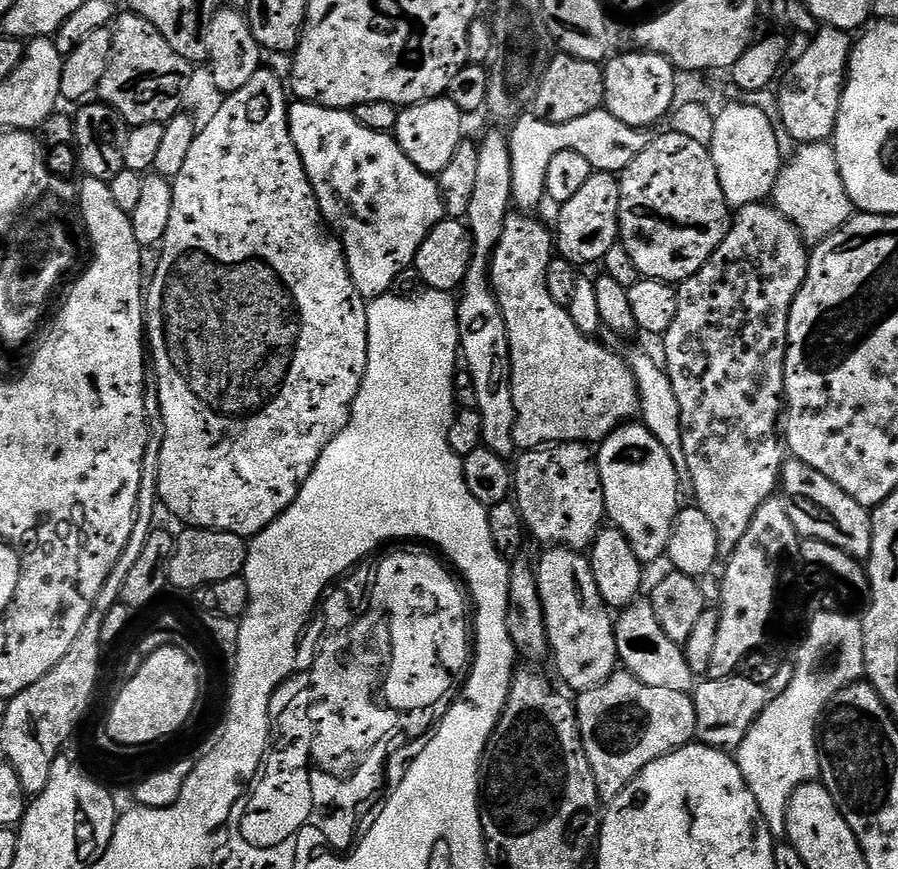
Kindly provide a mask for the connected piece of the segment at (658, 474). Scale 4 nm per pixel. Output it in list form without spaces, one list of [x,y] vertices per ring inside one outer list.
[[[624,422],[599,441],[595,458],[607,519],[626,534],[641,565],[648,566],[659,556],[661,559],[668,551],[672,523],[682,507],[682,481],[674,470],[674,462],[670,462],[670,454],[666,454],[666,446],[650,434],[643,422]]]

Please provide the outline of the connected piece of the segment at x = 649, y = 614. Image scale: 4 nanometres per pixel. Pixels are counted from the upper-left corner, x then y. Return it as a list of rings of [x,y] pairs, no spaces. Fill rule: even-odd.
[[[637,598],[633,600],[627,608],[615,617],[614,623],[616,625],[616,654],[619,663],[631,676],[636,676],[642,683],[658,686],[662,690],[678,690],[687,693],[693,691],[694,675],[687,664],[687,658],[684,656],[684,648],[679,644],[675,644],[666,635],[666,630],[662,630],[662,625],[658,623],[658,617],[654,615],[651,599]]]

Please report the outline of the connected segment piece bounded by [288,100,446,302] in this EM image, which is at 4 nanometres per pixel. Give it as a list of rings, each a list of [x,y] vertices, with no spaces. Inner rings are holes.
[[[296,100],[289,103],[288,106],[288,125],[290,126],[290,134],[292,135],[294,146],[302,158],[302,166],[310,178],[310,186],[318,198],[318,206],[320,207],[321,214],[324,216],[324,223],[328,225],[336,239],[344,246],[344,257],[348,263],[348,273],[358,290],[358,294],[363,296],[365,301],[371,302],[378,296],[391,293],[398,274],[402,270],[415,265],[416,255],[426,238],[426,234],[430,234],[430,230],[438,221],[445,219],[446,213],[444,211],[444,203],[440,197],[439,183],[429,176],[427,172],[423,172],[418,166],[414,166],[414,162],[410,162],[410,158],[400,148],[395,135],[379,132],[378,130],[370,130],[366,126],[362,126],[362,122],[358,122],[351,111],[343,108],[327,108],[321,104],[313,104],[310,100]]]

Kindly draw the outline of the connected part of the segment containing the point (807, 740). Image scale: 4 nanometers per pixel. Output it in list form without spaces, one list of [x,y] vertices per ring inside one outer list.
[[[844,652],[844,656],[848,656],[848,660],[836,668],[836,676],[832,676],[832,680],[828,680],[828,672],[800,672],[800,676],[793,676],[790,686],[786,686],[786,690],[762,710],[739,748],[735,749],[734,759],[742,770],[742,778],[746,778],[746,786],[750,786],[750,794],[754,794],[754,802],[758,802],[758,810],[774,838],[787,837],[786,810],[794,790],[803,784],[813,783],[820,775],[818,725],[830,703],[828,684],[836,684],[836,688],[842,690],[847,684],[855,684],[863,677],[864,663],[860,661],[860,652]]]

